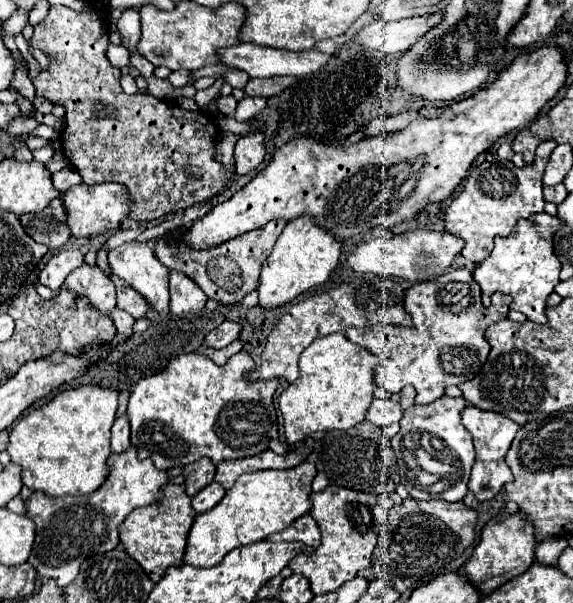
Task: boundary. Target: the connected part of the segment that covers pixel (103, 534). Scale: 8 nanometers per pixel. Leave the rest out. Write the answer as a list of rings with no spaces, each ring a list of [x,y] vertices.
[[[134,448],[120,456],[112,454],[106,466],[110,470],[106,482],[92,494],[50,498],[44,492],[34,492],[26,500],[26,516],[36,524],[36,540],[28,564],[40,578],[54,578],[60,586],[68,586],[76,578],[82,558],[114,550],[120,544],[118,526],[132,510],[156,504],[160,488],[168,482],[168,474],[156,470],[150,460],[138,460]]]

